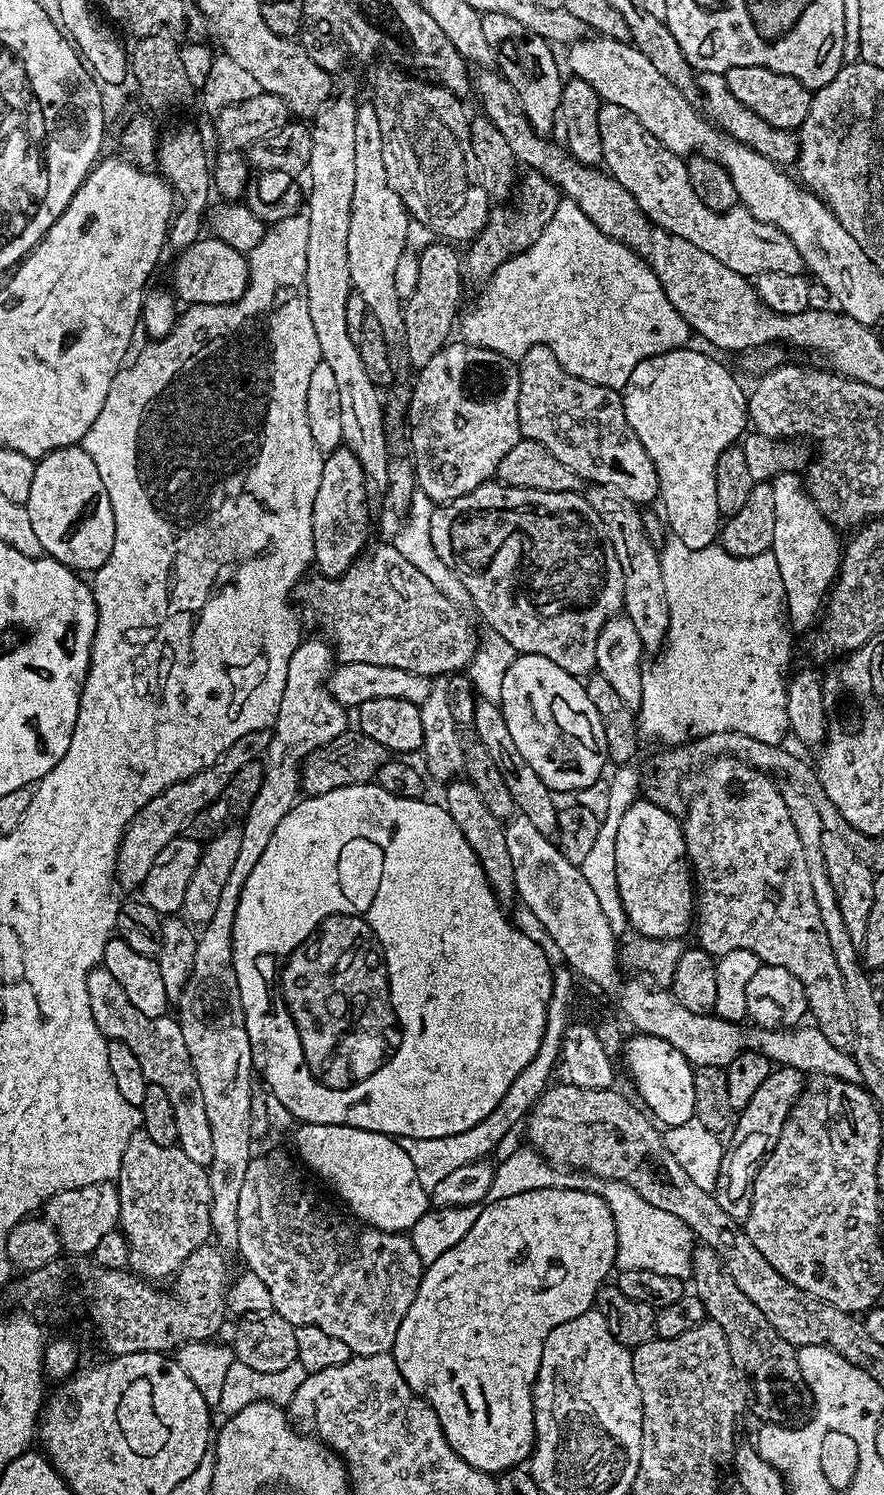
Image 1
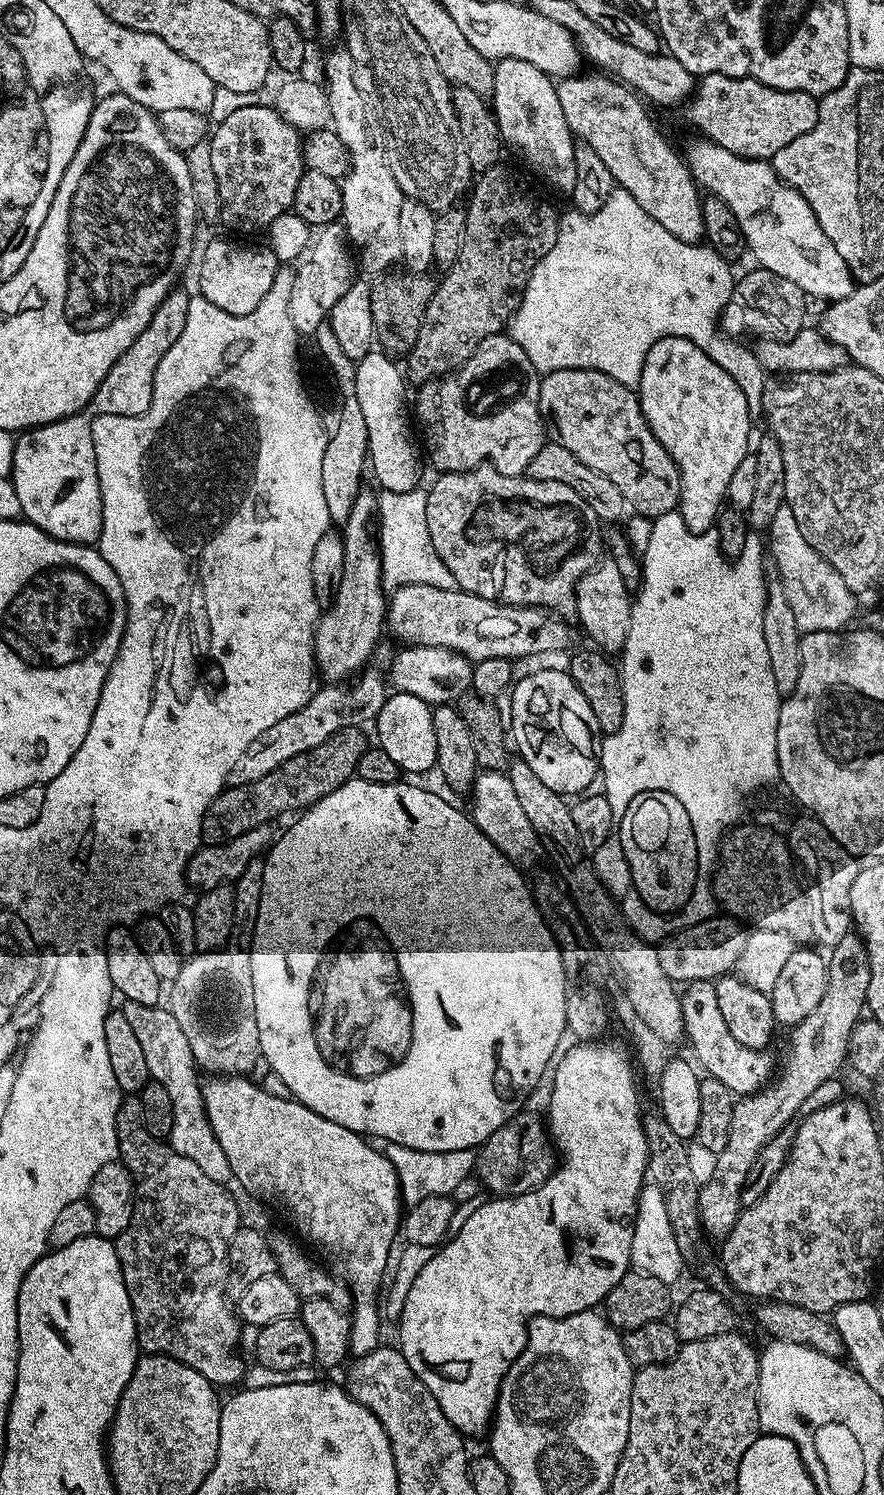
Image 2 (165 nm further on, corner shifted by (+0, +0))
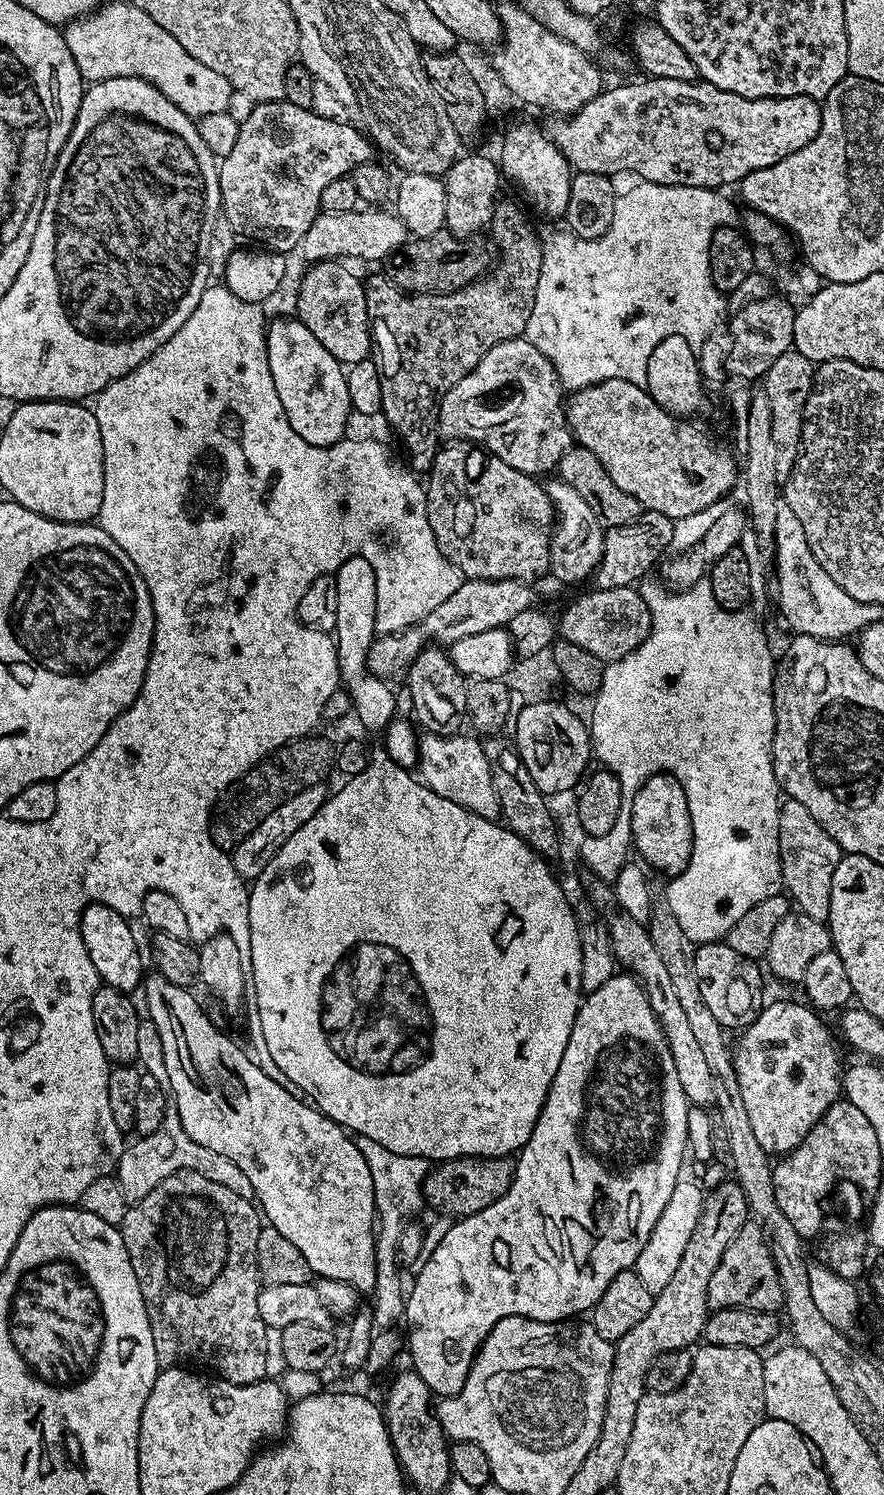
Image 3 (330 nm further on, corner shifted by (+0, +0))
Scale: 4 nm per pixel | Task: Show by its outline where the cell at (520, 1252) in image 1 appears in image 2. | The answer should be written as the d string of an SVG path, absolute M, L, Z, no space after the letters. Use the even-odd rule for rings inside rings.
M599 1038L591 1042L573 1043L573 1048L568 1053L565 1051L559 1057L558 1063L551 1073L551 1076L553 1075L552 1093L548 1096L546 1127L557 1153L562 1154L562 1159L552 1175L547 1180L543 1180L534 1192L527 1192L521 1196L488 1198L485 1204L463 1223L462 1230L459 1230L456 1236L441 1243L438 1250L433 1251L426 1266L418 1272L418 1276L414 1279L410 1289L410 1294L406 1297L398 1327L399 1335L404 1335L398 1341L399 1347L405 1353L412 1354L416 1348L416 1340L412 1336L428 1336L429 1353L424 1352L420 1356L421 1362L428 1365L423 1368L418 1359L412 1358L410 1359L410 1370L414 1370L414 1374L424 1381L426 1390L430 1390L430 1394L434 1394L442 1414L446 1414L448 1421L461 1434L480 1432L483 1428L485 1431L491 1425L496 1411L496 1401L500 1398L500 1383L504 1380L504 1376L510 1370L512 1363L520 1357L526 1346L528 1321L532 1317L562 1317L595 1309L597 1306L603 1305L604 1300L610 1294L610 1290L614 1290L614 1286L618 1286L620 1279L630 1271L632 1263L630 1246L634 1238L636 1199L640 1196L640 1190L644 1187L648 1176L648 1139L644 1133L644 1117L642 1107L640 1108L640 1088L636 1085L637 1065L630 1059L629 1049L625 1045L624 1049L620 1044L607 1044L605 1040Z

